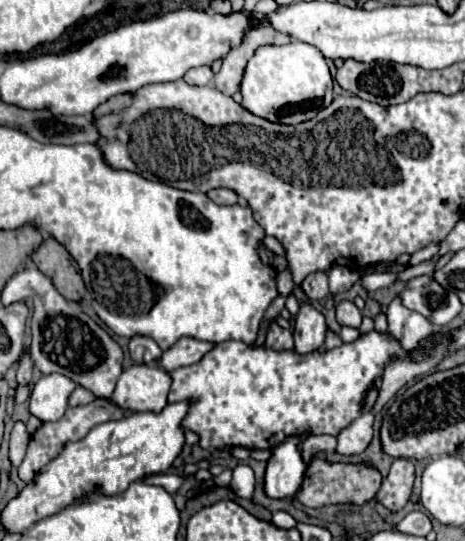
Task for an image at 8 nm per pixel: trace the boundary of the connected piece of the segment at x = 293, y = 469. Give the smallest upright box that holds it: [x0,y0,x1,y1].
[265,436,305,500]

